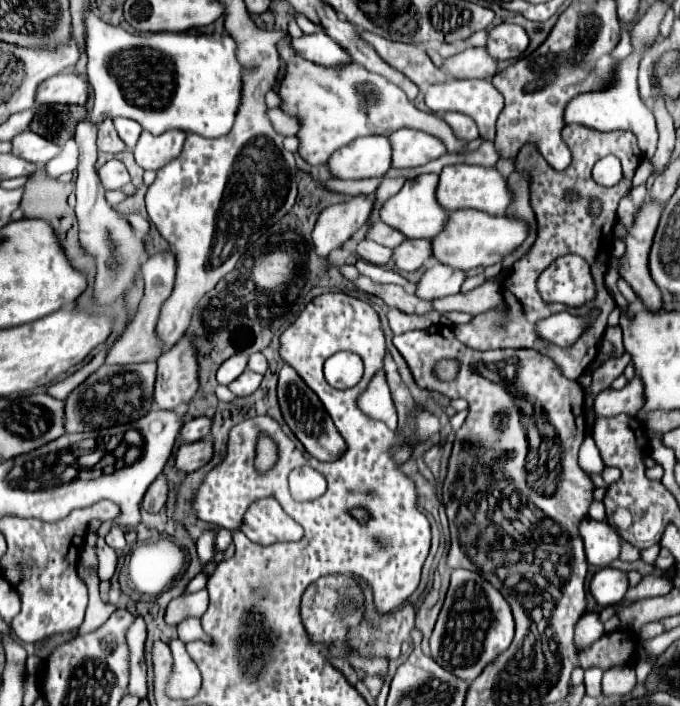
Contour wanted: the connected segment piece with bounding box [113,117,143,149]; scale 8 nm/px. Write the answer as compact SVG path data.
M117 117L113 123L115 123L115 129L117 129L119 137L125 141L125 145L127 145L129 149L133 149L133 147L137 145L137 139L139 139L141 131L143 131L141 125L139 125L137 121L125 119L125 117Z

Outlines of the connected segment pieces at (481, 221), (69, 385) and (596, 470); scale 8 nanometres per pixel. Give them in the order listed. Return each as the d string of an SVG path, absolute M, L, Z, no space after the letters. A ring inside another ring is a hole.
M461 209L449 215L445 229L431 239L433 257L455 269L475 269L501 263L509 253L513 253L529 235L529 225L523 219L513 219L507 215L489 215L475 209Z
M87 363L87 365L83 365L79 371L75 371L73 375L69 375L69 377L65 377L65 379L53 383L53 385L49 387L49 395L57 397L57 399L67 399L69 393L71 393L73 389L77 389L89 375L91 375L91 369L89 369L89 363Z
M591 435L585 437L585 443L581 445L581 451L579 451L579 467L591 475L601 475L603 469L605 469L605 463L599 455L599 449L593 441Z

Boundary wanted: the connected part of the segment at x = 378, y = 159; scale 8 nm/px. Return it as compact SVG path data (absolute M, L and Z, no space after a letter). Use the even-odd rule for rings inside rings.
M361 137L337 149L329 159L329 169L339 179L383 177L391 167L393 147L387 137Z

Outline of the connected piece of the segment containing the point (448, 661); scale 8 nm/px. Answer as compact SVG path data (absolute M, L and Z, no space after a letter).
M455 569L451 575L445 605L439 613L437 625L429 641L433 659L459 679L471 683L473 679L477 679L477 675L481 675L485 665L493 663L497 655L509 649L513 635L515 619L505 597L479 573Z

